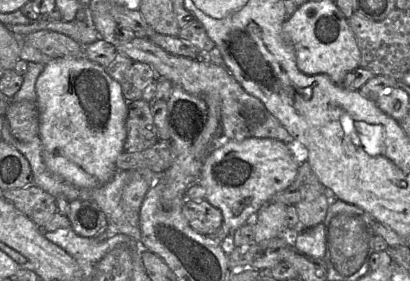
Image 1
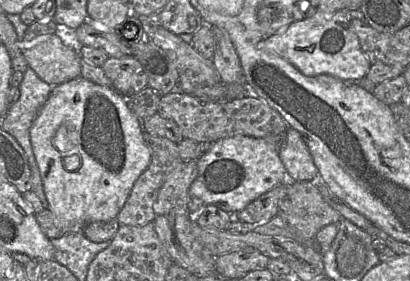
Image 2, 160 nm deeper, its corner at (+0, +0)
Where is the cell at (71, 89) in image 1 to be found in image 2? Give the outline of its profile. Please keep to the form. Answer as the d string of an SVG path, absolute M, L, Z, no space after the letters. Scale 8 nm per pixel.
M82 76L53 87L30 128L30 141L49 210L63 233L80 232L91 222L116 219L135 181L151 161L141 121L132 113L127 100L113 87L95 84Z

